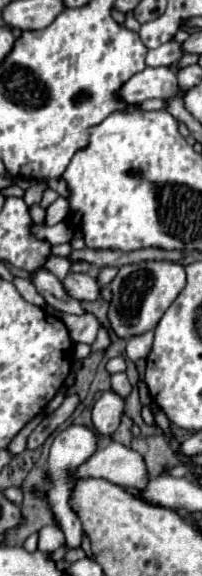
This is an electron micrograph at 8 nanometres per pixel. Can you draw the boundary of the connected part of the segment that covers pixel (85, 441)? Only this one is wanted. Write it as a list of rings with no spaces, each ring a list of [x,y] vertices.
[[[71,424],[69,428],[61,430],[51,444],[51,452],[49,452],[49,460],[47,460],[47,480],[51,484],[51,490],[47,492],[47,504],[65,534],[67,550],[81,548],[81,540],[83,540],[81,522],[79,522],[79,518],[75,518],[75,512],[71,510],[71,506],[67,506],[71,486],[75,484],[75,478],[71,478],[71,470],[75,470],[75,466],[83,464],[95,450],[97,450],[97,434],[93,430],[89,430],[85,426],[77,426],[77,424]]]

